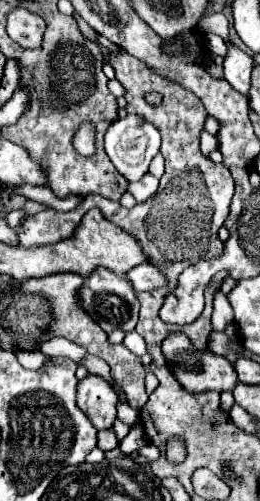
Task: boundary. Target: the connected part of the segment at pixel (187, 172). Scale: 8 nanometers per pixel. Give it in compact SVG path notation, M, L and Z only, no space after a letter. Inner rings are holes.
M125 51L119 55L109 53L109 63L113 65L121 85L127 89L125 93L127 111L153 123L161 133L163 139L161 153L165 155L165 173L161 177L159 189L145 203L137 203L131 209L121 207L119 203L105 199L101 195L85 197L81 205L69 213L47 207L45 211L27 217L27 221L19 227L19 245L37 247L37 245L49 245L49 243L59 243L63 239L71 239L83 215L89 209L99 207L109 221L121 225L127 233L133 233L141 241L141 247L149 255L151 263L159 267L165 273L165 277L179 275L185 267L193 263L191 259L195 261L199 257L213 259L221 255L223 243L217 231L229 215L229 203L235 185L225 165L213 163L209 157L203 157L199 149L199 133L203 129L207 113L201 101L191 91L157 75L145 63L141 63L139 59L131 57ZM151 91L163 97L159 105L151 105L145 101L145 95Z

